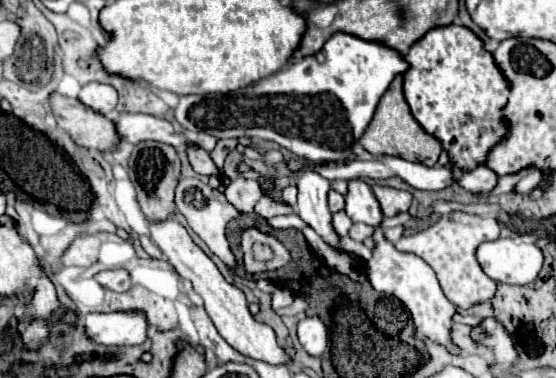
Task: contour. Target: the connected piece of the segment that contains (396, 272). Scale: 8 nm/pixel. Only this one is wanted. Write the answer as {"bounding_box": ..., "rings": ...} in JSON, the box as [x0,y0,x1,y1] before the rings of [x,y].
{"bounding_box":[367,229,461,355],"rings":[[[381,229],[375,231],[373,239],[375,239],[375,251],[373,251],[373,257],[367,261],[367,279],[369,279],[371,287],[375,291],[379,291],[379,293],[395,295],[409,309],[417,333],[421,333],[423,337],[427,337],[427,339],[443,345],[451,355],[459,355],[461,349],[457,349],[451,343],[453,315],[455,315],[457,309],[443,295],[433,269],[425,261],[421,261],[417,255],[397,251],[393,247],[393,243],[385,241]]]}

